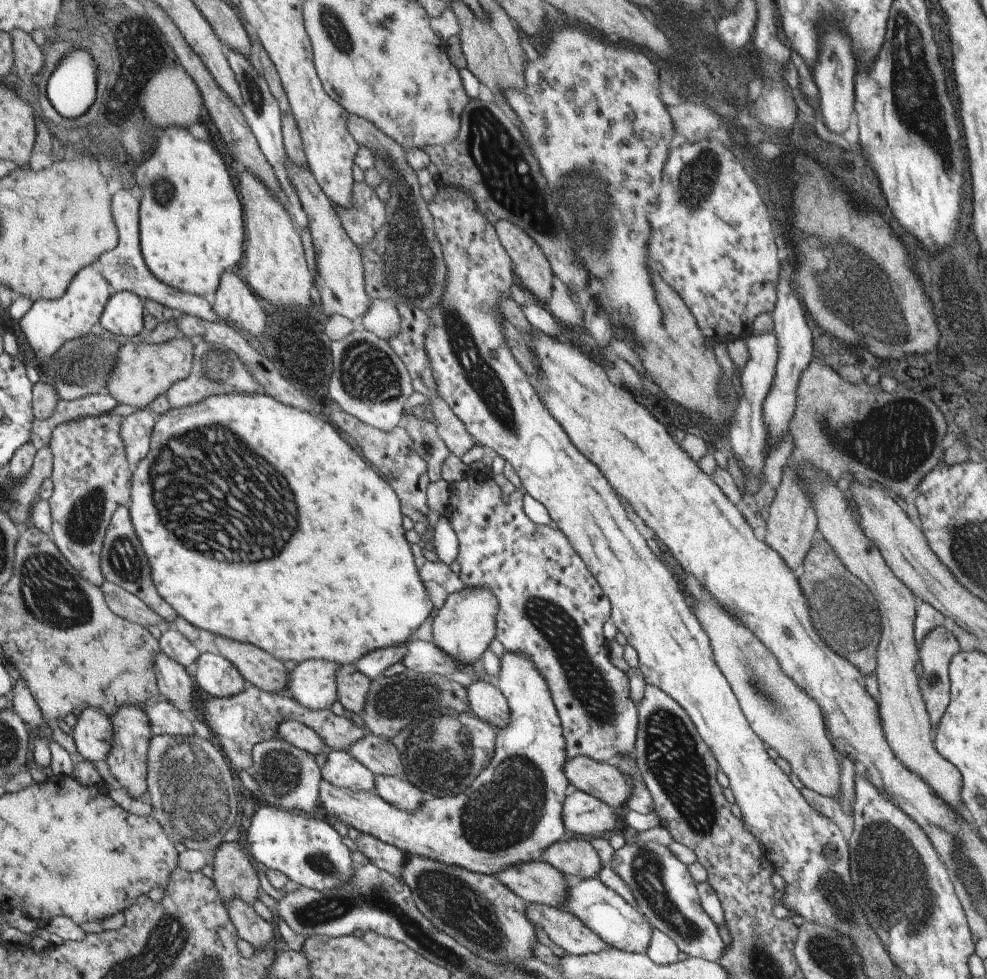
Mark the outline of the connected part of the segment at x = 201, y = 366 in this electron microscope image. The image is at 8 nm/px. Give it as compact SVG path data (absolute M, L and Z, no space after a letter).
M200 341L193 346L192 367L188 375L184 379L171 384L169 390L165 392L165 398L167 398L170 408L180 409L199 403L211 395L228 394L229 392L253 394L256 390L255 380L251 378L247 369L241 367L239 360L231 350Z

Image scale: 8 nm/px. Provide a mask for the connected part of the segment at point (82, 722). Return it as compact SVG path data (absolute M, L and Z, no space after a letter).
M84 708L76 717L71 737L75 748L84 760L101 765L112 741L110 717L98 708Z

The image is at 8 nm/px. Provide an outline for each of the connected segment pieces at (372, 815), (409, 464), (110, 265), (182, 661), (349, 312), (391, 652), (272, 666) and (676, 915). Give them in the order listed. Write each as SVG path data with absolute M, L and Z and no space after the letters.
M503 652L499 658L498 675L493 682L505 697L509 708L509 722L499 730L495 728L494 751L489 764L485 764L455 796L425 800L417 810L405 812L385 802L377 793L337 788L321 779L317 792L319 806L347 827L389 843L407 856L436 860L441 864L464 868L477 874L495 876L503 868L539 861L547 846L565 838L561 809L567 784L563 774L566 751L560 718L543 676L537 672L535 664L527 660L527 656Z
M329 406L329 410L331 410L331 420L328 419L330 424L337 431L347 434L357 444L357 448L361 450L367 464L371 464L379 472L379 476L387 481L387 484L398 496L402 516L409 518L413 523L425 522L429 510L425 500L425 488L429 482L425 472L427 464L413 450L413 440L409 438L409 434L405 432L405 429L395 426L393 430L383 432L359 422L350 414L332 406Z
M119 190L119 192L115 192L115 194L111 196L111 214L113 214L113 220L115 220L117 244L115 248L112 248L109 252L103 252L96 263L101 276L103 276L103 280L107 281L111 293L127 290L133 292L133 294L136 294L139 298L153 300L153 302L157 302L157 304L161 304L161 306L165 306L165 308L171 308L171 310L175 310L177 314L191 315L206 320L208 323L223 323L223 320L211 310L211 307L203 297L187 292L179 292L179 290L175 290L175 288L163 284L161 280L157 280L157 278L147 270L139 246L137 208L137 200L129 194L129 190Z
M169 625L162 629L158 639L160 652L177 662L182 667L191 669L195 659L199 656L197 648L188 641L179 631Z
M283 152L283 156L285 156L283 168L289 176L289 182L297 194L297 200L301 204L305 218L307 218L307 227L314 248L315 276L313 276L313 280L323 312L327 316L333 314L345 316L352 323L358 324L359 319L369 310L370 305L370 299L365 292L365 267L363 258L360 256L360 249L349 240L349 236L343 230L343 226L333 210L332 203L319 188L311 170L307 166L293 164L285 152Z
M407 640L405 644L399 644L399 646L373 650L373 652L358 658L353 664L359 672L365 674L372 681L374 677L380 676L392 664L401 662L403 654L407 652L409 641Z
M217 635L213 636L213 646L253 687L272 693L287 692L288 672L273 655L252 644Z
M626 830L624 833L625 844L613 850L607 866L625 882L635 900L635 908L652 928L668 936L679 952L689 958L717 963L725 945L717 933L716 924L699 904L697 883L689 876L688 866L679 862L667 846L657 842L639 842L635 836L629 838Z

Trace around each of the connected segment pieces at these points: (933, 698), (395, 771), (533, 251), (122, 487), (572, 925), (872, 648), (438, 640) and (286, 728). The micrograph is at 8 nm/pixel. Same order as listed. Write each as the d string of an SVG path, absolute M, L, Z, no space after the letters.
M942 625L935 626L931 632L927 632L918 646L918 660L922 672L917 678L917 688L923 698L931 729L936 728L943 711L947 708L949 702L948 664L951 657L959 650L955 636Z
M368 733L344 751L374 775L403 776L401 758L390 739Z
M498 220L493 226L521 286L537 304L543 306L549 302L554 275L541 248L531 236L507 220Z
M117 414L78 418L58 424L50 434L52 482L49 504L51 528L49 537L69 566L89 584L101 586L100 550L111 514L119 506L127 506L133 467L125 458L119 438L121 417Z
M537 903L527 906L525 916L531 920L531 926L541 928L550 942L557 944L567 955L597 954L607 948L599 936L570 912Z
M815 542L809 547L802 566L803 572L799 572L798 584L807 604L811 604L811 620L815 620L819 636L823 636L829 648L849 660L849 664L853 664L864 677L874 674L880 616L871 591L840 563L826 543Z
M463 586L459 592L448 594L443 606L433 614L430 640L445 656L451 656L451 660L459 664L473 664L494 639L497 608L497 600L487 588Z
M283 720L277 724L273 738L305 750L309 754L327 754L329 752L316 732L295 720Z

